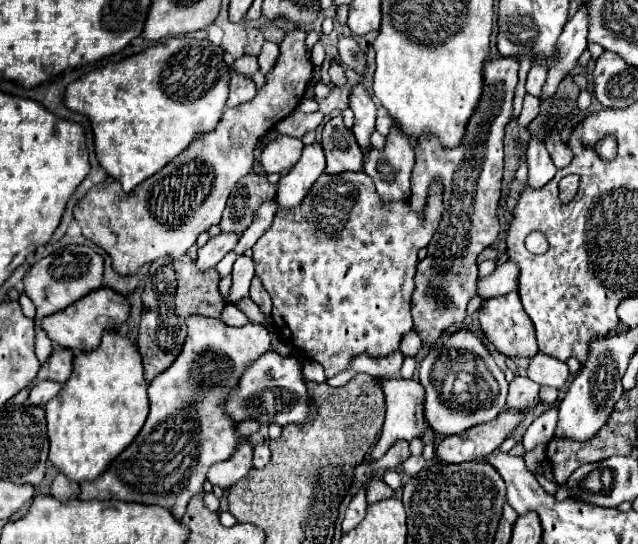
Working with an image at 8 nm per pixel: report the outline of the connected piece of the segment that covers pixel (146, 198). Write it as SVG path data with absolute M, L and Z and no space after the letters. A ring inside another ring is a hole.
M296 28L286 34L280 44L280 56L274 68L266 74L266 86L258 90L256 98L222 114L218 128L200 136L170 164L158 170L126 194L116 180L106 180L94 186L76 206L74 220L82 236L100 246L110 258L112 266L122 276L132 276L140 266L152 264L162 256L178 260L196 242L198 234L220 222L226 200L240 178L254 166L254 148L276 122L286 118L300 104L306 84L311 81L313 64L304 46L306 32ZM292 100L292 110L290 110Z

